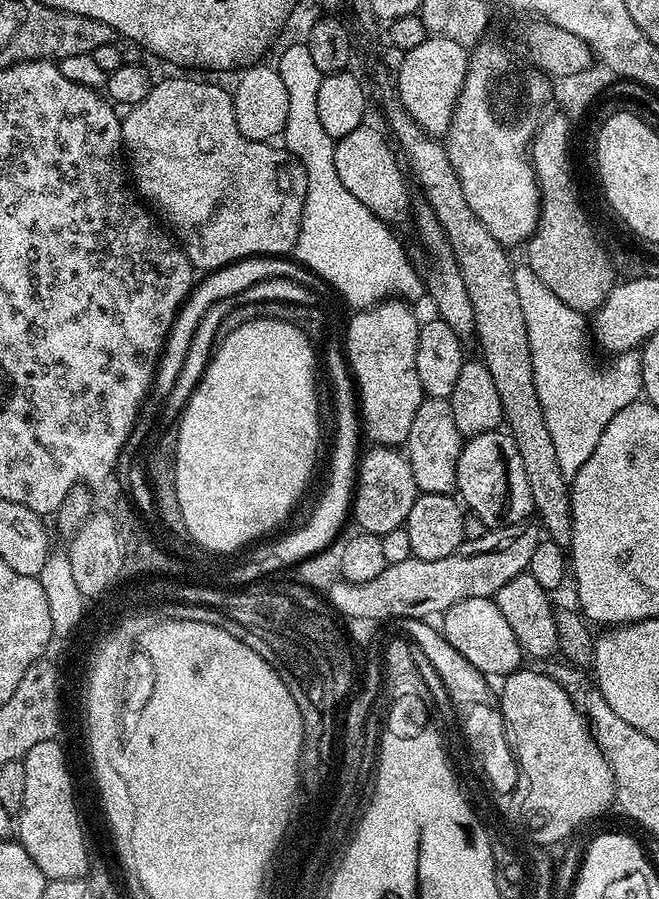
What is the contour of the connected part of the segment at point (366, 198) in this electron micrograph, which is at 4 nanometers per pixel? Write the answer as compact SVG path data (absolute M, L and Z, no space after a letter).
M368 122L360 124L354 130L350 130L350 134L336 141L334 170L338 170L342 186L346 186L346 190L350 190L350 194L354 194L354 198L358 198L362 206L366 206L366 210L370 210L379 220L397 226L396 224L402 223L407 216L409 219L410 209L413 207L412 200L408 197L410 180L389 137L383 132L384 137L378 129L371 128L370 124Z

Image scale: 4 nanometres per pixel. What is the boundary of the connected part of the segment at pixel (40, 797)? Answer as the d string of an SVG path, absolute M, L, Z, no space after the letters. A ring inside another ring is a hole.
M59 739L38 742L24 755L26 791L22 797L22 810L14 828L18 842L34 858L34 866L42 870L48 880L78 880L83 876L85 856L79 824L72 810L72 798L64 772L63 757L66 748Z

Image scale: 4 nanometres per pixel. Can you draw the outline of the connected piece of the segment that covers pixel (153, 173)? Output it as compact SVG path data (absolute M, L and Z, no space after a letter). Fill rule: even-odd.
M177 74L170 78L169 81L153 84L150 94L146 94L146 98L142 102L131 105L125 111L128 113L123 113L120 122L120 139L123 151L126 153L127 163L130 165L130 176L134 181L135 191L157 213L160 211L164 215L165 221L163 220L163 223L171 229L175 239L182 245L185 254L190 258L193 269L215 270L217 268L225 268L227 264L233 264L235 260L244 260L248 257L287 257L295 249L298 242L300 215L304 209L304 185L306 183L304 169L299 166L291 168L288 165L290 157L283 147L277 146L275 148L275 143L251 141L250 138L243 136L242 131L238 128L233 93L227 92L220 88L219 85L209 84L203 79L200 79L201 81L187 80L184 76L187 75Z

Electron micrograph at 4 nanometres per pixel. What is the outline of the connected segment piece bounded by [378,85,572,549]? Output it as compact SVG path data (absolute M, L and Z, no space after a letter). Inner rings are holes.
M391 86L384 87L378 100L382 114L390 128L389 133L405 160L407 169L413 179L422 186L427 207L434 210L435 217L443 228L444 236L455 254L456 264L460 267L462 280L466 284L466 292L470 297L470 304L475 314L475 337L482 348L481 359L494 380L494 386L500 396L503 421L510 436L514 438L518 454L522 457L522 466L525 467L527 481L530 485L532 507L545 535L562 549L567 549L572 543L572 508L571 493L567 477L562 474L558 465L558 456L555 453L554 442L551 441L549 427L546 426L545 415L542 414L541 403L537 391L534 389L533 363L530 362L529 338L526 336L526 322L522 313L522 304L515 293L513 265L506 252L507 249L494 238L485 224L471 210L470 204L462 191L461 182L450 165L447 147L433 136L428 136L418 126L400 100L399 93Z

